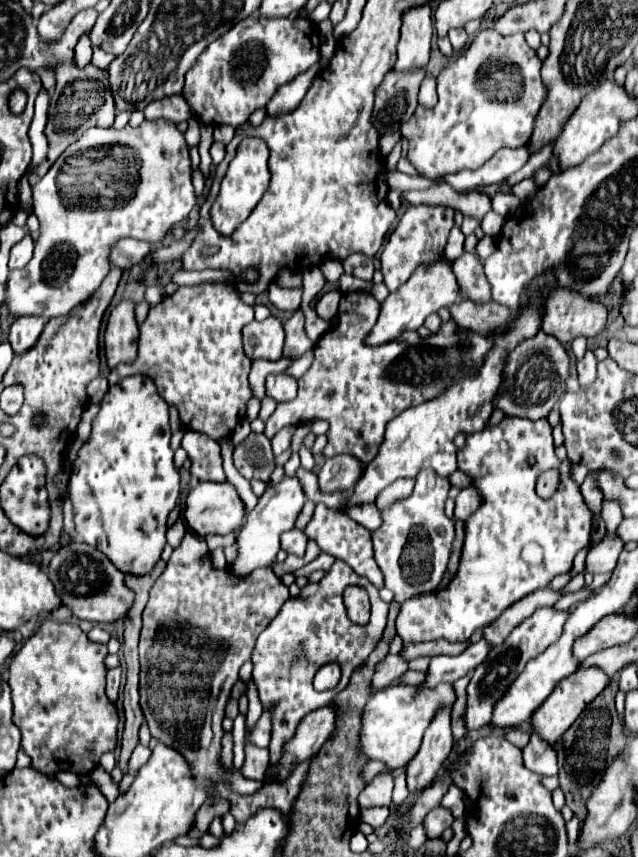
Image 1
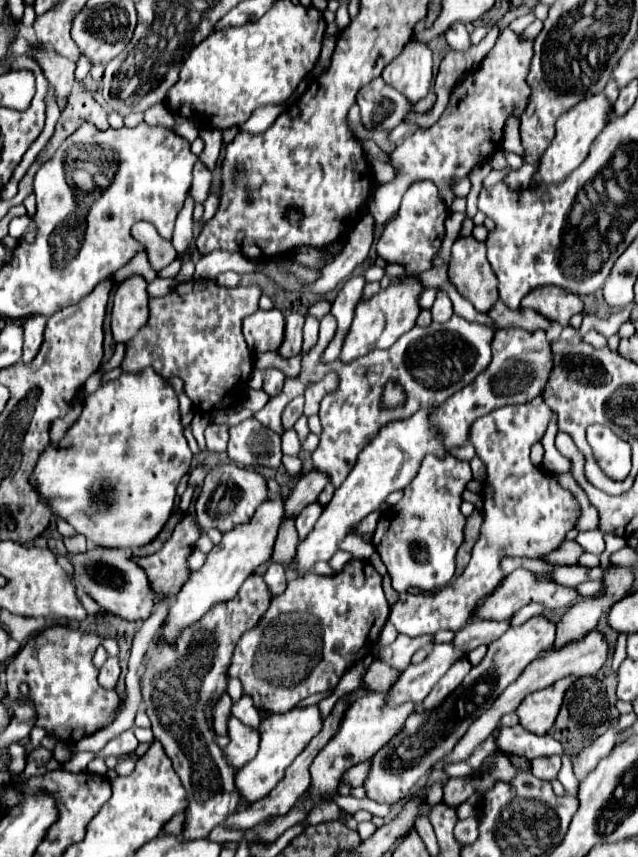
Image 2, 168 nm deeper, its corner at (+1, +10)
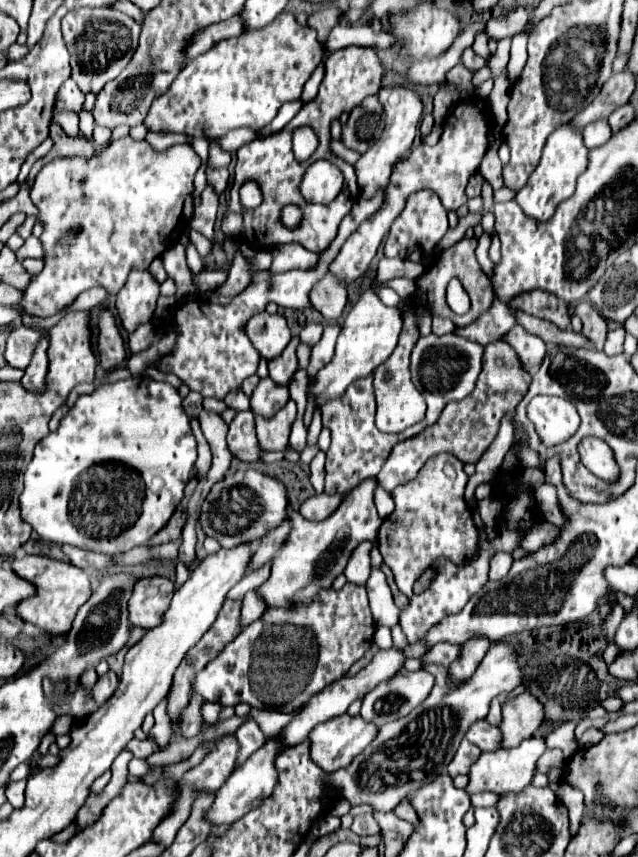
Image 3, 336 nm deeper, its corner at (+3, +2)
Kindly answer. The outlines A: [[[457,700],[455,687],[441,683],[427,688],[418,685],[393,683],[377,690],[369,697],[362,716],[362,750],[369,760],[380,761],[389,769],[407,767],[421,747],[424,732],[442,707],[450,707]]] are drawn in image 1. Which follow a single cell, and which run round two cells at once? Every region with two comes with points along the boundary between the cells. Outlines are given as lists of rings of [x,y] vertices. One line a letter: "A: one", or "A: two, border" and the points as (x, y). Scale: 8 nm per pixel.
A: one

